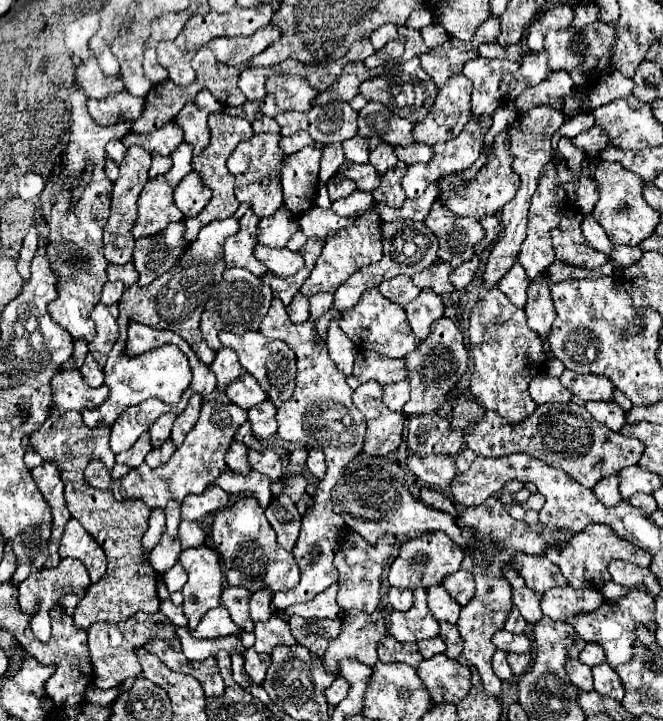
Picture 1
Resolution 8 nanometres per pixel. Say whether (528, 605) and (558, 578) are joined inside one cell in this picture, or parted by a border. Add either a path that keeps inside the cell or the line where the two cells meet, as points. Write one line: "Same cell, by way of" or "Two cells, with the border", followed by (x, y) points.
Two cells, with the border (509, 564), (511, 568), (514, 568), (514, 571), (521, 575), (526, 587), (529, 587), (530, 591), (541, 596)

